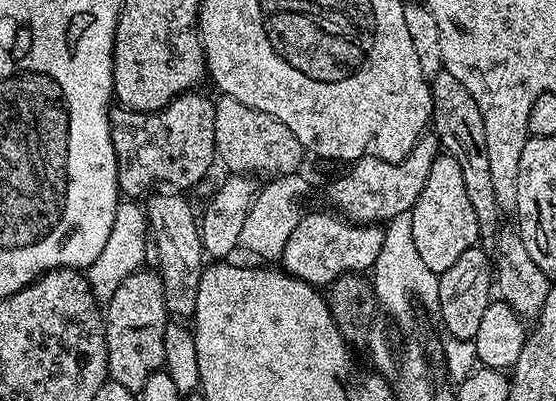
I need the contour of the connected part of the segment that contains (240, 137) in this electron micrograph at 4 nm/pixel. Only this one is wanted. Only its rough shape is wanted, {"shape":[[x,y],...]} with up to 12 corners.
{"shape":[[241,100],[215,102],[215,153],[231,174],[300,169],[303,145]]}

